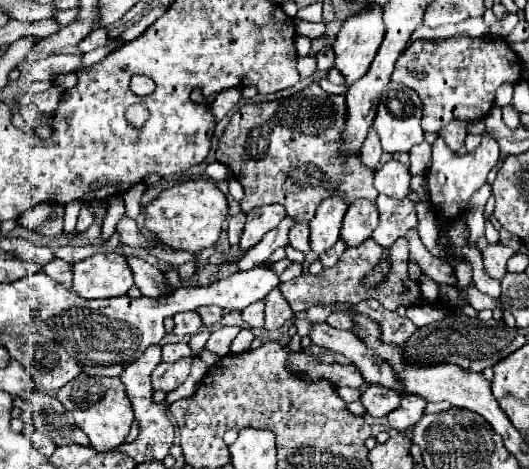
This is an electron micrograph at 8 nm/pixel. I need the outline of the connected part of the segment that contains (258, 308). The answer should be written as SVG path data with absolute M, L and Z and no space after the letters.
M258 300L250 304L246 310L242 310L242 318L250 328L262 328L264 326L264 300Z

